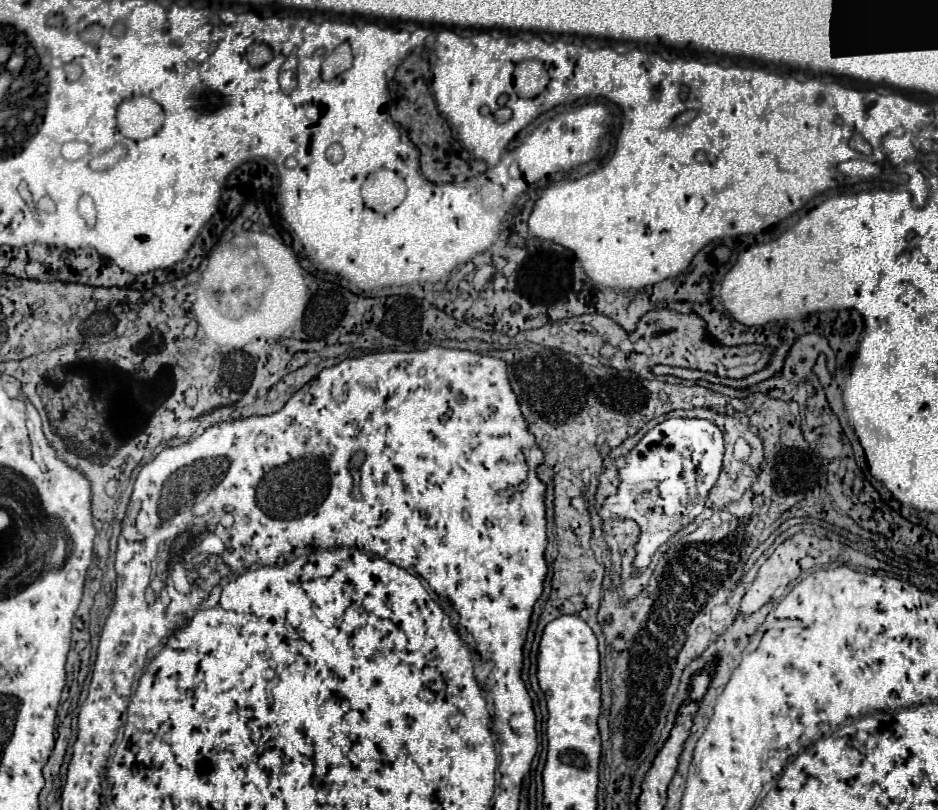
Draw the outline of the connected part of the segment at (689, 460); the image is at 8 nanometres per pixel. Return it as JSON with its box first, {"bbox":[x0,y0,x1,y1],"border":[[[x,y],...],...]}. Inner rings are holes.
{"bbox":[606,418,722,570],"border":[[[672,418],[648,430],[628,458],[616,460],[622,482],[618,492],[606,498],[606,506],[614,518],[632,518],[640,524],[642,534],[634,560],[638,570],[646,570],[658,546],[668,542],[680,526],[692,522],[704,510],[706,494],[720,474],[722,456],[722,432],[712,422]],[[642,482],[658,482],[658,486],[652,492],[644,492]]]}

